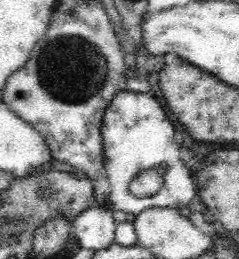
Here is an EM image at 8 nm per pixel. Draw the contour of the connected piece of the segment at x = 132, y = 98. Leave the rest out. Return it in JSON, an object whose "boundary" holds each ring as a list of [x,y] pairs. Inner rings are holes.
{"boundary":[[[120,91],[106,109],[105,120],[102,123],[103,153],[105,153],[105,168],[110,182],[111,195],[106,202],[112,211],[124,211],[134,215],[142,213],[148,207],[172,207],[180,209],[192,205],[197,199],[197,186],[194,178],[184,167],[184,159],[180,158],[178,143],[174,141],[174,127],[168,121],[168,110],[162,109],[148,93]],[[162,167],[165,170],[164,183],[158,195],[154,198],[137,198],[129,193],[130,181],[138,171]]]}

